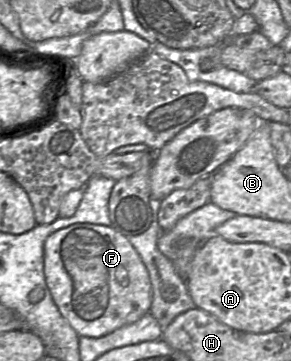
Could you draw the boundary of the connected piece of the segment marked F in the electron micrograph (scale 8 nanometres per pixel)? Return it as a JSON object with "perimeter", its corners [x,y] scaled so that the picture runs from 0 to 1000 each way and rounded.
{"perimeter":[[[265,618],[172,648],[151,670],[148,748],[189,845],[271,934],[368,928],[515,861],[509,751],[440,659],[381,626]]]}

